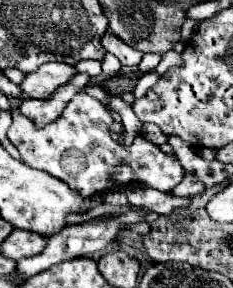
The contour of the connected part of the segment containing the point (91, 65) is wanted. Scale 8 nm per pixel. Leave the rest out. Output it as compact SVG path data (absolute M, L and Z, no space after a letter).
M92 59L83 60L83 62L75 64L75 70L77 72L87 72L87 74L91 74L91 78L95 78L95 76L102 73L102 62Z

